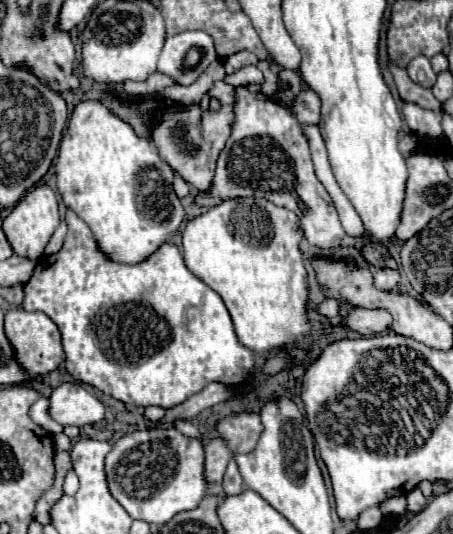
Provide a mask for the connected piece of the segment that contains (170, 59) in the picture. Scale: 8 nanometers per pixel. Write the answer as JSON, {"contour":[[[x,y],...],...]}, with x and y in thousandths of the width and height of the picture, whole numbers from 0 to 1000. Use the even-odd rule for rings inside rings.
{"contour":[[[442,56],[397,60],[389,67],[366,71],[366,82],[362,82],[353,112],[349,112],[349,135],[375,142],[393,157],[419,161],[472,116],[472,109],[477,109],[477,97],[472,97],[468,67],[459,67],[455,60],[442,60]],[[424,86],[442,90],[450,97],[450,105],[446,105],[437,124],[411,131],[406,127],[406,105]]]}

